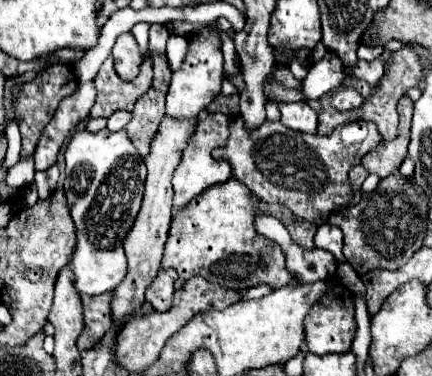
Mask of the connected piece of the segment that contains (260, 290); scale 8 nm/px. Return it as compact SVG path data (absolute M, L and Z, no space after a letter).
M258 285L244 291L241 301L263 297L271 293L272 289L268 285Z

